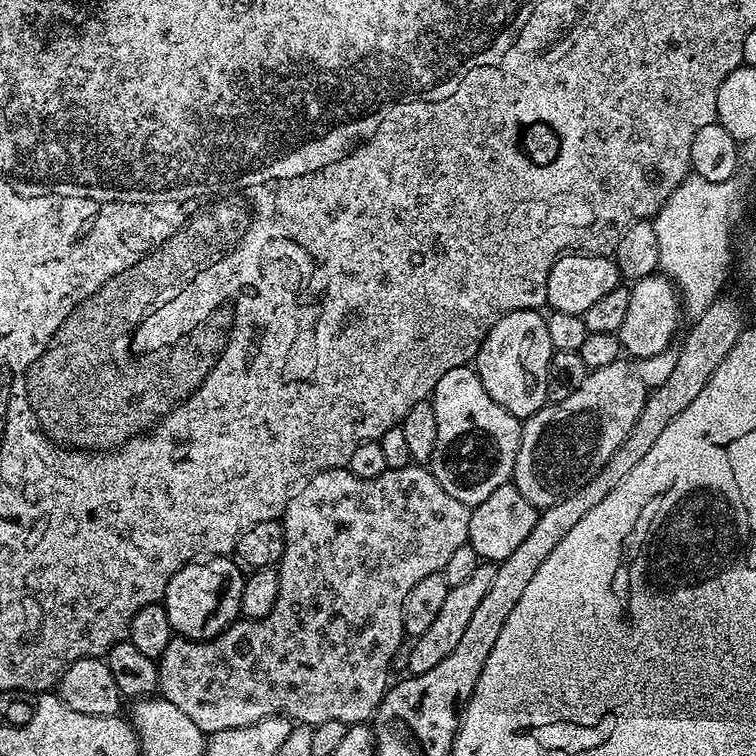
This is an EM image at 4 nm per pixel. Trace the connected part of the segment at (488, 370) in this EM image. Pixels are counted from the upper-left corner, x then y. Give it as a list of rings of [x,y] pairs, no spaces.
[[[514,310],[494,322],[480,344],[474,367],[478,378],[482,378],[482,386],[486,386],[486,394],[490,394],[498,406],[510,410],[510,414],[527,418],[548,403],[546,378],[553,351],[544,316],[536,310]]]

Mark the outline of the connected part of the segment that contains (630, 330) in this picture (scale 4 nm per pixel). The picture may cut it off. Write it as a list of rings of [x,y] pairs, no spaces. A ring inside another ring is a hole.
[[[653,274],[641,280],[631,281],[628,293],[630,303],[618,333],[621,349],[636,360],[669,351],[673,347],[672,339],[675,338],[676,331],[677,336],[681,331],[682,305],[676,285],[663,274]]]

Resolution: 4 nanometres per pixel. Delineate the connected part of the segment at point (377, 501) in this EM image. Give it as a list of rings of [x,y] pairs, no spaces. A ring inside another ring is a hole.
[[[415,462],[407,464],[405,468],[389,468],[387,472],[378,474],[378,478],[358,478],[347,468],[331,468],[304,481],[299,491],[289,500],[282,523],[284,553],[278,561],[278,602],[274,602],[274,610],[270,610],[270,614],[261,620],[237,620],[215,640],[188,640],[184,636],[173,635],[166,650],[158,658],[159,695],[174,702],[174,706],[183,710],[193,720],[194,726],[198,726],[198,730],[206,734],[218,730],[234,730],[238,726],[250,726],[254,722],[262,722],[262,718],[271,716],[287,716],[293,722],[313,726],[322,722],[342,722],[351,726],[371,721],[384,693],[390,687],[388,667],[391,666],[400,643],[405,643],[406,640],[402,626],[402,602],[406,602],[406,594],[410,594],[410,590],[418,582],[422,582],[426,574],[443,572],[454,550],[468,542],[470,508],[469,505],[458,502],[458,498],[446,494],[446,490],[442,490],[438,478],[434,478],[431,470]]]

